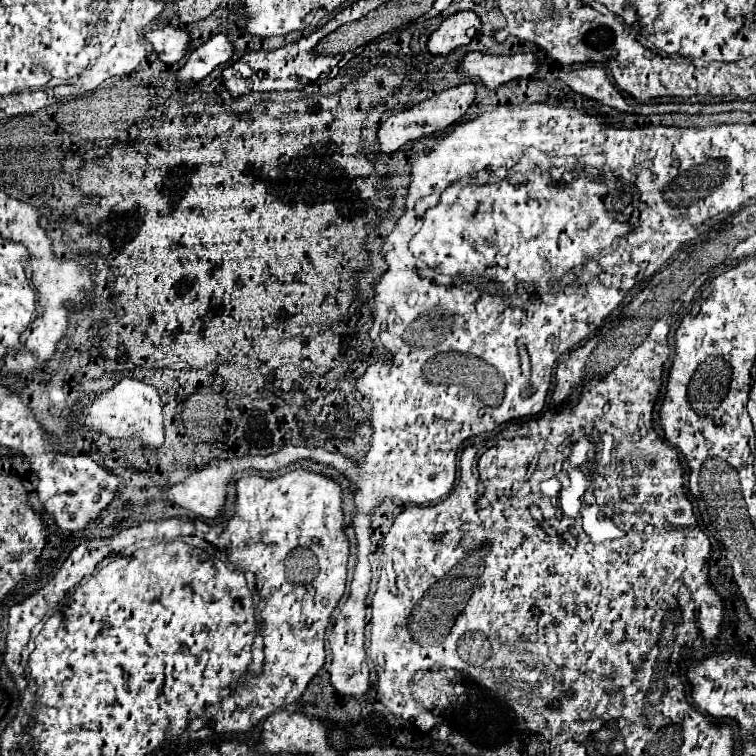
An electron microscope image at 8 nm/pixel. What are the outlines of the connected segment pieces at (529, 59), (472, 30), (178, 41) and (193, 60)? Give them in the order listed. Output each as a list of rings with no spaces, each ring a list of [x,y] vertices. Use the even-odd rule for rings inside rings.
[[[479,51],[467,53],[459,65],[459,73],[481,79],[485,87],[497,89],[503,83],[531,77],[539,71],[539,57],[535,53],[515,53],[515,55],[483,55]]]
[[[459,11],[445,19],[441,27],[431,33],[427,49],[431,55],[447,55],[457,47],[467,45],[479,29],[481,21],[473,11]]]
[[[163,27],[157,31],[149,31],[145,33],[145,39],[153,45],[155,53],[159,55],[163,63],[177,63],[179,59],[183,59],[191,43],[191,35],[175,27]]]
[[[219,33],[201,47],[193,49],[189,55],[187,65],[183,65],[177,73],[181,81],[201,81],[205,79],[215,67],[225,65],[235,53],[235,47],[227,33]]]

